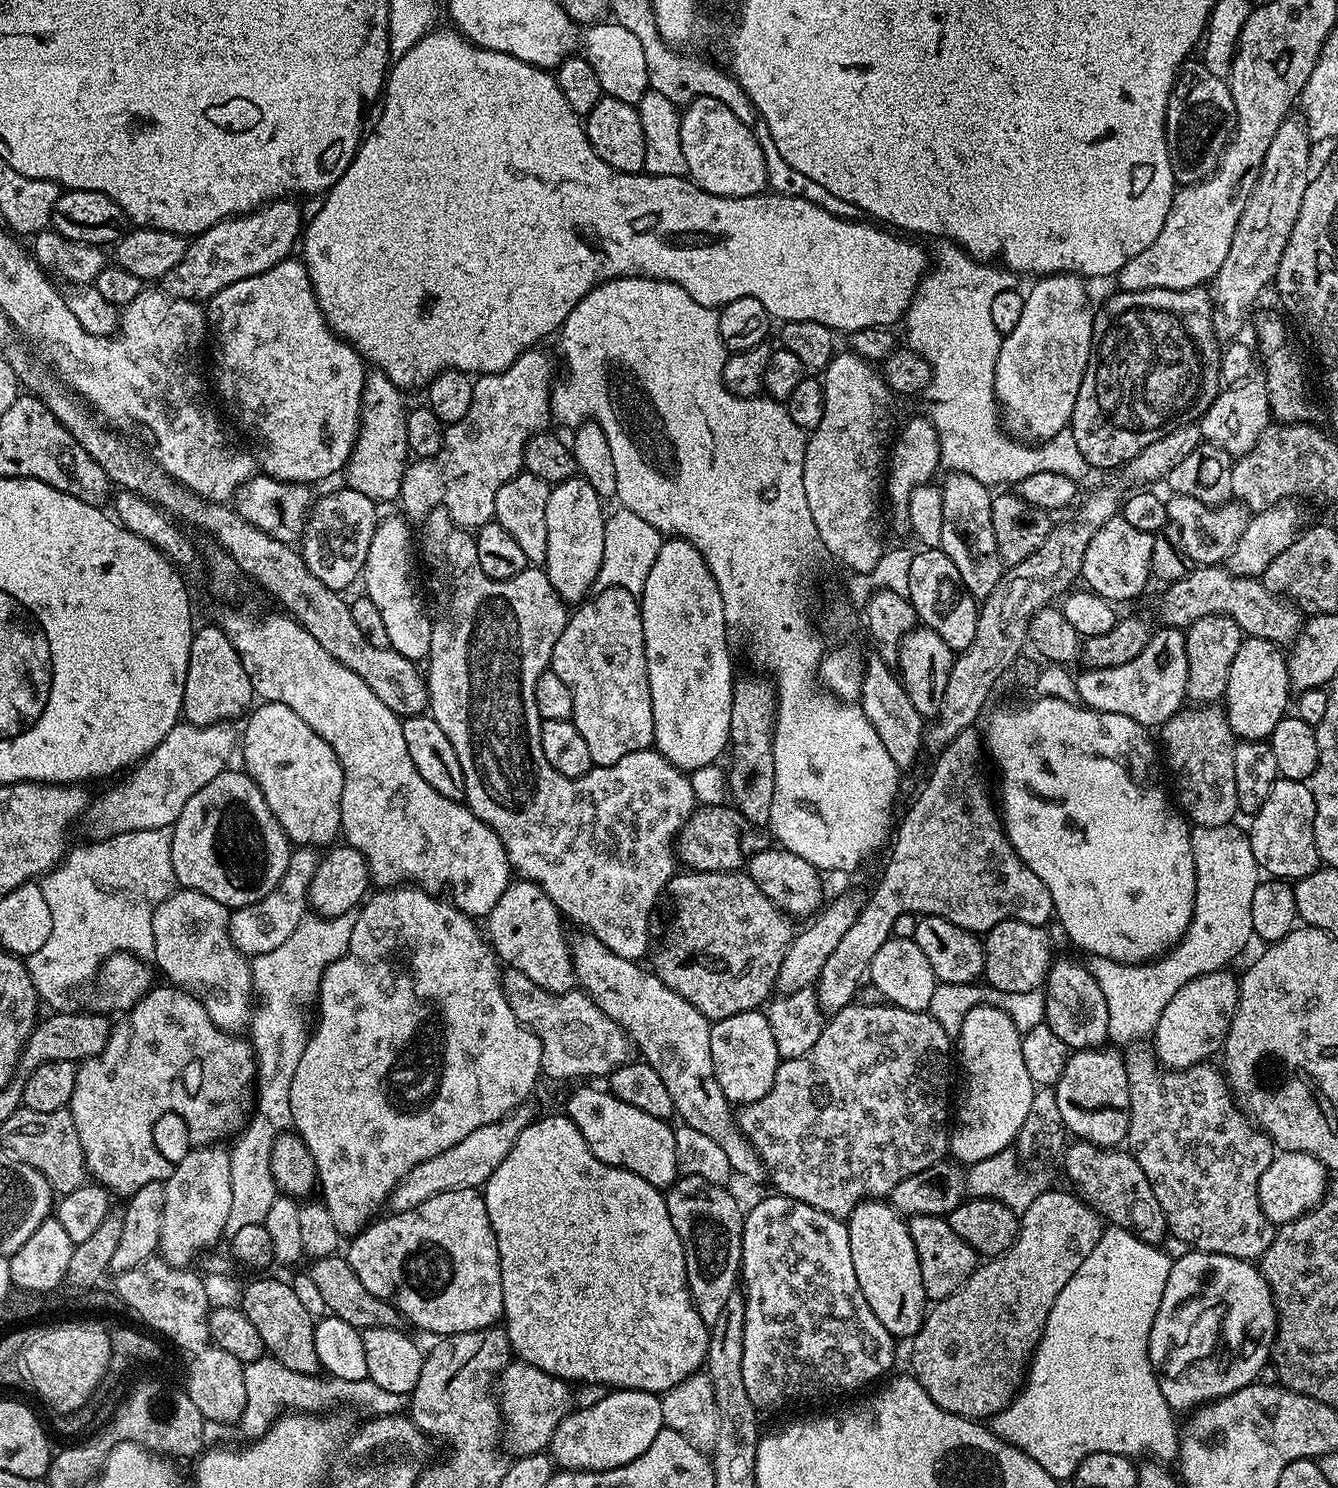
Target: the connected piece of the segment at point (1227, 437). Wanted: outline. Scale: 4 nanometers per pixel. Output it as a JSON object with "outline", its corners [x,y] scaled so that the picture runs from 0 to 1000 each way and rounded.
{"outline":[[[935,251],[928,256],[913,260],[909,269],[900,277],[900,280],[895,282],[898,294],[902,298],[916,302],[922,308],[930,306],[940,297],[943,289],[949,284],[948,276],[948,256],[944,252]]]}

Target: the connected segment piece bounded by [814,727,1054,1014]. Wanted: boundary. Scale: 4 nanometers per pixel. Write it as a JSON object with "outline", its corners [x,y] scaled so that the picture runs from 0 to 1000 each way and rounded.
{"outline":[[[729,489],[720,489],[703,505],[699,506],[697,519],[691,527],[691,530],[685,535],[685,538],[679,543],[673,557],[669,557],[670,568],[667,570],[667,576],[655,594],[648,603],[646,611],[641,614],[641,619],[635,622],[629,632],[623,637],[623,640],[614,649],[611,655],[608,666],[613,679],[621,681],[629,679],[641,671],[640,663],[643,658],[649,656],[649,649],[652,647],[653,641],[665,631],[668,625],[668,620],[674,615],[687,614],[688,616],[703,616],[713,622],[719,622],[730,628],[738,628],[746,620],[760,618],[771,621],[783,622],[787,618],[785,598],[782,598],[782,593],[773,587],[764,579],[753,565],[750,559],[749,549],[745,541],[738,536],[738,527],[732,522],[732,515],[737,513],[737,501],[733,493]]]}

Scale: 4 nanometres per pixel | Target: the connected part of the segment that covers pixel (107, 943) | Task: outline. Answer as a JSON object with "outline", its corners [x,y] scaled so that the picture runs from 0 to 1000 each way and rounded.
{"outline":[[[116,556],[95,559],[81,565],[65,566],[61,570],[50,573],[48,577],[29,592],[34,609],[37,609],[39,624],[31,638],[19,643],[21,654],[27,663],[27,669],[39,677],[49,677],[51,669],[63,661],[71,659],[72,654],[80,642],[87,640],[98,640],[99,642],[110,643],[115,638],[115,612],[124,603],[132,599],[133,595],[129,581],[129,558]]]}

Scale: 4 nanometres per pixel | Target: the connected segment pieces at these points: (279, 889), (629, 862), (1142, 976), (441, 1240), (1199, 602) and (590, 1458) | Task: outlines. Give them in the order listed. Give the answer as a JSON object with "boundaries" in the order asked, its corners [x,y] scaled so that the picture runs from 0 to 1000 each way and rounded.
{"boundaries":[[[[224,569],[216,573],[214,587],[208,595],[187,609],[176,611],[170,618],[170,628],[176,637],[188,644],[193,641],[205,638],[218,628],[221,622],[228,616],[230,612],[231,594],[234,591],[239,579],[238,573],[234,569]]],[[[323,341],[317,346],[316,349],[313,350],[312,371],[313,373],[314,371],[317,373],[317,379],[320,381],[320,395],[323,397],[324,405],[326,405],[326,414],[322,415],[321,437],[318,442],[320,476],[322,481],[327,485],[327,488],[330,488],[333,496],[336,496],[339,501],[339,507],[342,507],[342,512],[345,512],[347,538],[351,544],[360,552],[363,552],[363,555],[366,555],[369,560],[372,560],[380,575],[382,585],[386,589],[398,591],[402,595],[405,595],[407,600],[415,606],[419,616],[425,618],[425,616],[431,621],[431,624],[447,630],[447,633],[450,633],[453,638],[459,638],[462,644],[481,646],[481,642],[482,642],[482,644],[486,640],[484,618],[487,616],[487,610],[490,609],[493,599],[495,602],[499,597],[500,591],[507,583],[507,576],[504,569],[505,562],[516,550],[516,547],[522,542],[515,522],[502,514],[494,505],[490,504],[468,507],[468,509],[458,513],[443,515],[442,518],[432,523],[423,523],[417,520],[417,517],[414,517],[414,515],[408,512],[408,507],[405,507],[405,499],[404,498],[405,485],[402,480],[402,474],[399,474],[399,458],[402,458],[402,453],[410,451],[414,440],[414,431],[417,431],[426,413],[422,404],[419,403],[414,394],[411,394],[411,388],[404,380],[395,380],[390,386],[384,386],[384,388],[380,390],[370,390],[360,386],[360,380],[357,380],[357,370],[354,358],[349,355],[343,355],[336,348],[333,341]]],[[[923,553],[913,555],[896,555],[890,557],[894,600],[892,612],[885,629],[874,639],[854,648],[836,648],[830,644],[814,642],[812,650],[821,660],[827,670],[827,679],[830,679],[828,698],[832,702],[845,702],[860,697],[864,693],[868,679],[886,660],[898,655],[910,653],[918,648],[933,634],[936,634],[934,620],[934,606],[943,591],[943,584],[937,577],[932,558],[924,556]]],[[[349,798],[348,800],[336,800],[330,802],[324,802],[324,805],[318,805],[318,808],[315,808],[315,810],[309,810],[309,813],[293,815],[290,816],[288,820],[279,819],[271,827],[262,831],[259,836],[260,841],[259,841],[259,846],[262,853],[265,853],[268,862],[271,862],[271,864],[274,864],[274,867],[277,870],[280,870],[280,872],[284,872],[288,874],[289,876],[294,876],[296,881],[299,882],[304,889],[306,887],[309,892],[315,892],[317,895],[324,895],[324,899],[331,899],[351,895],[351,894],[367,892],[377,884],[372,835],[369,832],[369,827],[366,824],[366,816],[363,816],[363,808],[361,803],[357,799]]],[[[894,380],[886,388],[875,390],[867,401],[868,420],[887,423],[895,415],[919,414],[930,428],[946,429],[951,433],[965,433],[973,421],[973,412],[960,401],[946,397],[941,389],[923,387],[915,380]]],[[[457,934],[450,942],[445,943],[437,947],[430,946],[422,952],[414,961],[414,966],[411,971],[411,978],[419,987],[426,989],[452,989],[466,984],[474,983],[483,974],[486,974],[486,969],[492,966],[496,960],[495,953],[495,942],[490,935],[478,935],[477,934]]]]}

